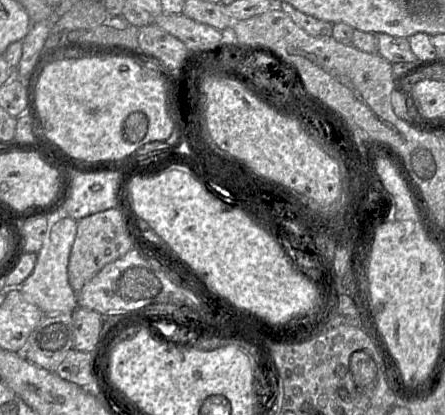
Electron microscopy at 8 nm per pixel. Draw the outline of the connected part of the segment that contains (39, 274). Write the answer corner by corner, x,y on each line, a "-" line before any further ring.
61,215
44,239
41,249
37,253
37,261
32,273
20,285
24,299
36,305
45,315
72,314
78,307
77,296
68,281
67,268
75,236
77,220

